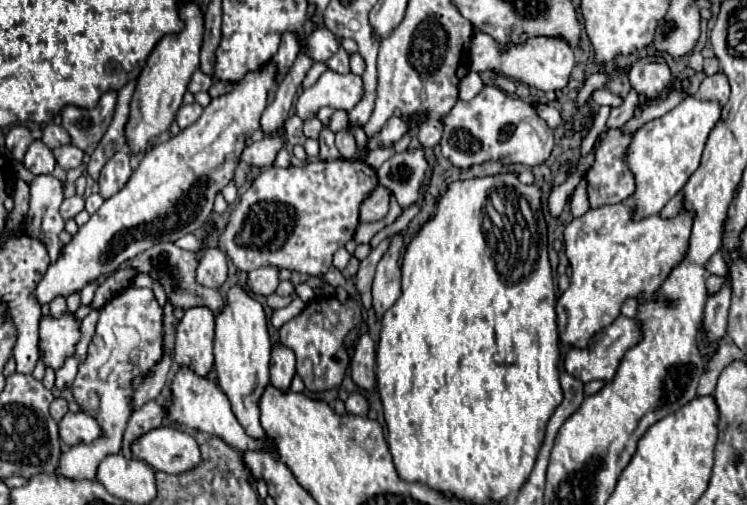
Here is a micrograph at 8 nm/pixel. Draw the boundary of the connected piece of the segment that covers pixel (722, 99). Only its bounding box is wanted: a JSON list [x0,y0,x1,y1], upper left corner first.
[699,73,731,105]

